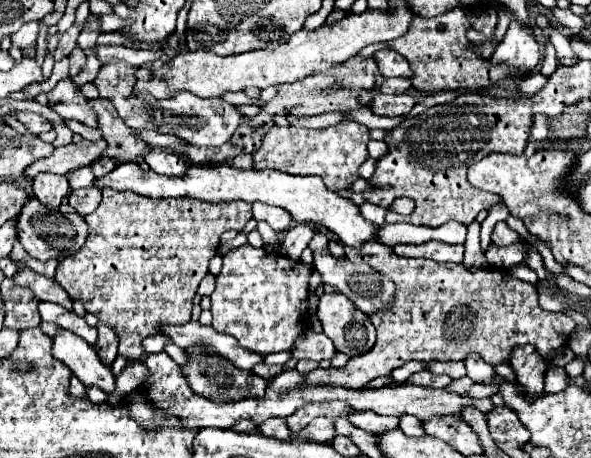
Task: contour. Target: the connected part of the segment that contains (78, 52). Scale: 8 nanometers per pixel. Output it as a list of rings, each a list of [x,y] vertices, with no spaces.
[[[77,46],[71,54],[69,54],[69,60],[71,60],[71,68],[69,68],[69,76],[73,78],[73,76],[77,76],[79,72],[81,72],[81,68],[85,66],[85,62],[87,62],[87,56],[85,56],[85,52]]]

